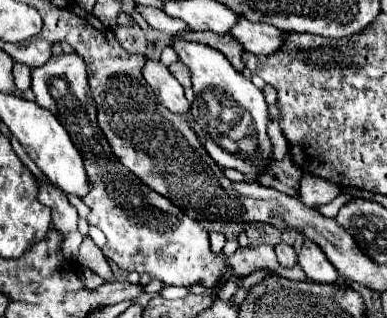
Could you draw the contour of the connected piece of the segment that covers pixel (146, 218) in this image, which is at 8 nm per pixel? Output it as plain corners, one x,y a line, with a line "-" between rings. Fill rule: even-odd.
62,52
60,56
52,56
44,66
34,68
32,92
36,96
36,104
50,110
60,120
60,124
68,130
72,142
84,156
84,166
92,188
88,196
82,198
82,202
90,208
86,220
106,234
108,242
102,252
122,270
148,274
150,278
156,278
166,286
202,284
210,288
228,268
234,270
236,278
250,276
258,270
268,270
292,280
308,280
300,266
296,266
294,270
280,266
276,262
272,244
238,248
232,256
224,256
224,252
214,254
210,248
208,230
204,230
196,220
188,218
168,198
150,190
132,172
128,172
112,154
110,144
98,128
96,106
90,98
90,86
86,80
86,64
80,56
76,56
74,52

